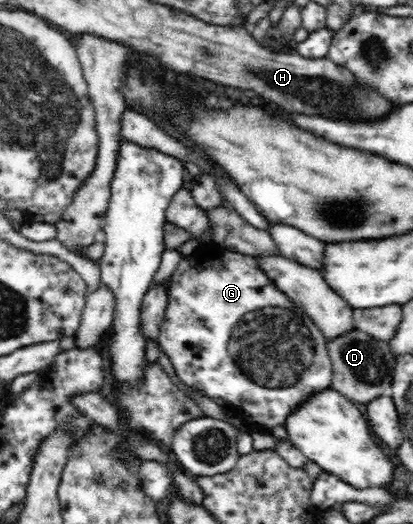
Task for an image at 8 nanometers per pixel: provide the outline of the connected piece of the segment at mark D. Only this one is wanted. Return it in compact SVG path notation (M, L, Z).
M354 328L338 338L327 340L327 347L333 364L331 388L348 401L368 405L376 398L390 394L397 356L390 351L387 341Z

